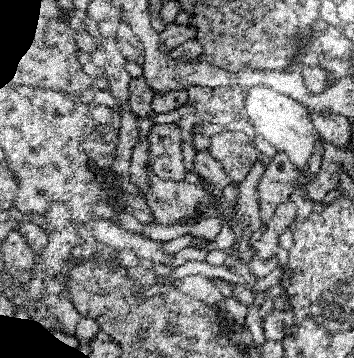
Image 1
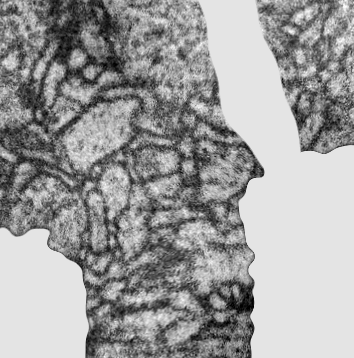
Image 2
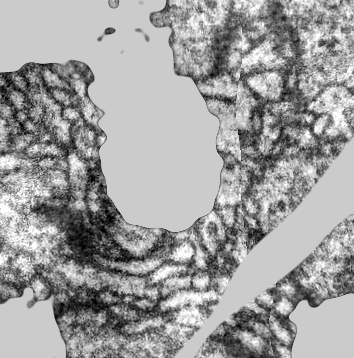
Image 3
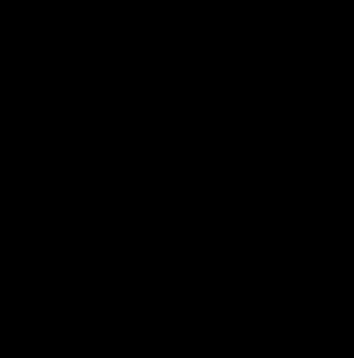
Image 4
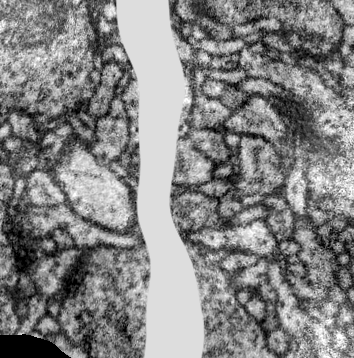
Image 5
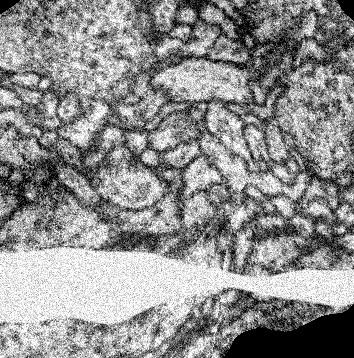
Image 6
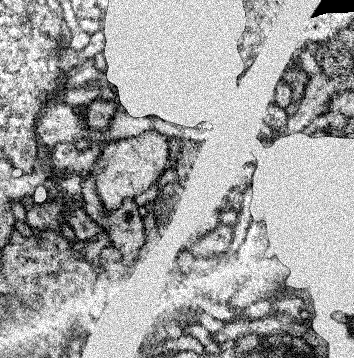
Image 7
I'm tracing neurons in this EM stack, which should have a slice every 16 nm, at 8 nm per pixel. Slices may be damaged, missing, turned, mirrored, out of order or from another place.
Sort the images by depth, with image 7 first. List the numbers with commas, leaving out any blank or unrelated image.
7, 1, 3, 5, 6, 2

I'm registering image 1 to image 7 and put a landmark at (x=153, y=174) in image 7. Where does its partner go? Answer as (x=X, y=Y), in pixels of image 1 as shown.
(x=258, y=124)

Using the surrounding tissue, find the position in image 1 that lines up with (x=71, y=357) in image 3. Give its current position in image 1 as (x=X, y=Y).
(x=78, y=308)

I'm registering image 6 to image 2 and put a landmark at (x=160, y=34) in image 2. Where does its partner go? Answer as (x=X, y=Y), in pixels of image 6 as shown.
(x=102, y=36)

